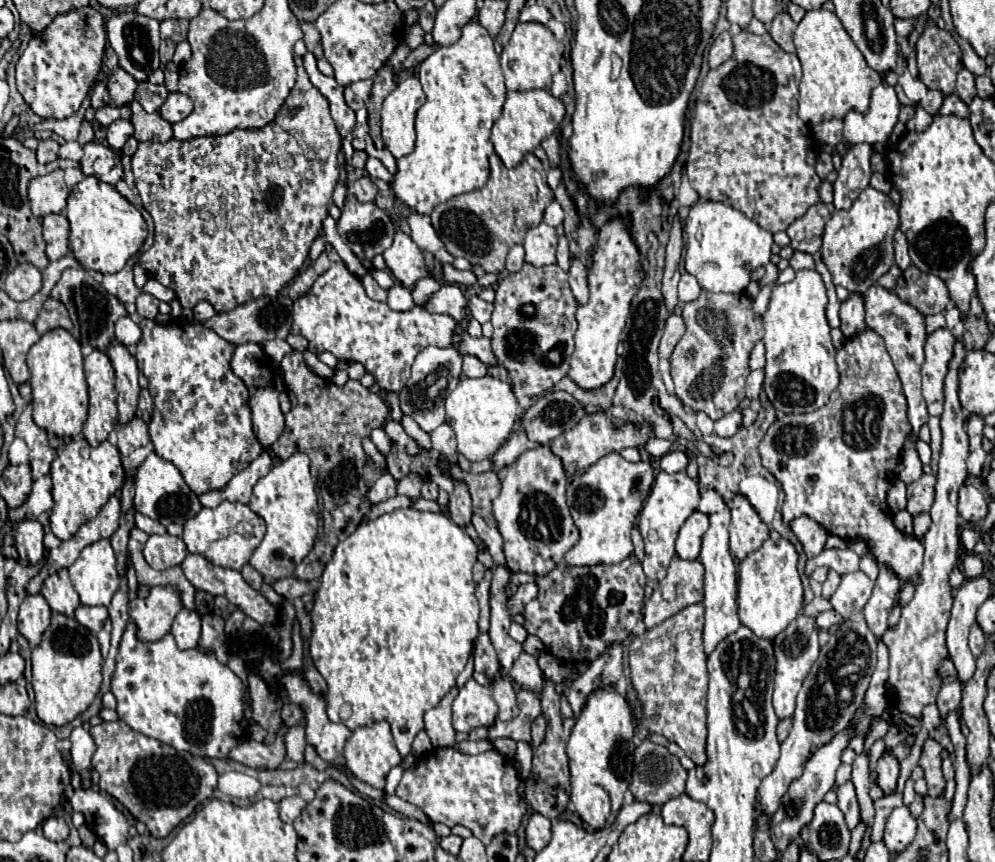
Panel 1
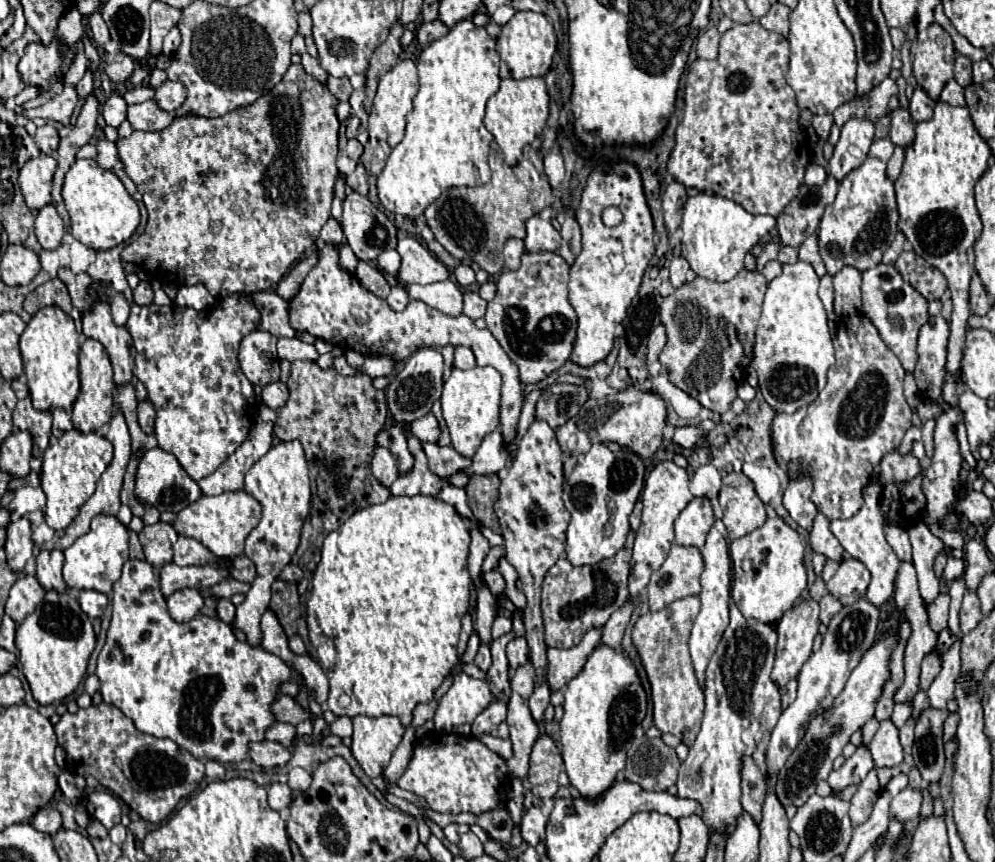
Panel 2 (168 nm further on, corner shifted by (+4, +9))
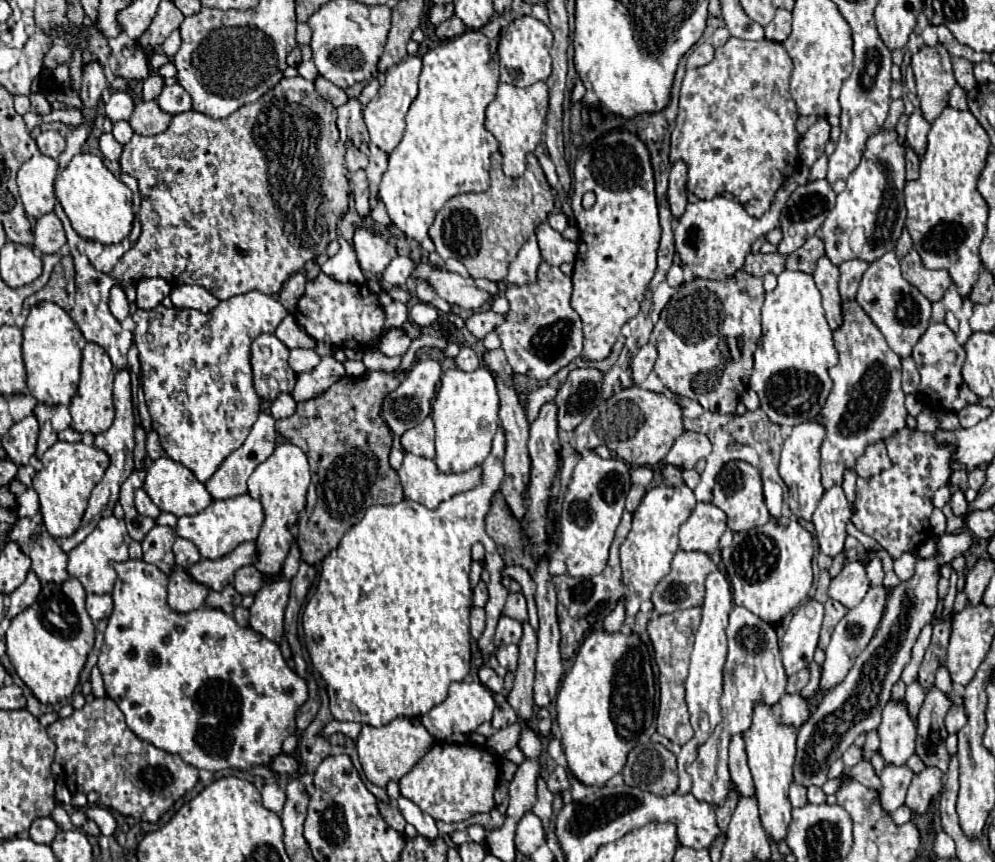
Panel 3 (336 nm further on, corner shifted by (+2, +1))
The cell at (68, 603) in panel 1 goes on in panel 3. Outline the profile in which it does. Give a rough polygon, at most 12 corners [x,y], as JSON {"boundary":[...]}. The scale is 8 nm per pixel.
{"boundary":[[36,535],[32,571],[42,583],[70,579],[68,555],[54,537]]}

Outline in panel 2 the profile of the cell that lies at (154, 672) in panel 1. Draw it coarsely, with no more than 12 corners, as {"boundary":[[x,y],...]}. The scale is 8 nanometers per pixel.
{"boundary":[[124,563],[102,699],[196,759],[244,761],[290,667],[174,621]]}

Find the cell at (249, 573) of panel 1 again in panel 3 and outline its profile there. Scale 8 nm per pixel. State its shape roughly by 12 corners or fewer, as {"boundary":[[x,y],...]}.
{"boundary":[[254,565],[236,571],[234,589],[256,595],[264,575]]}

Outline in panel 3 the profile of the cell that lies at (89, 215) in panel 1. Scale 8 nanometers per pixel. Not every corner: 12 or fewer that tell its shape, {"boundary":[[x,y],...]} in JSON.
{"boundary":[[94,153],[54,185],[74,231],[114,245],[132,231],[132,191]]}

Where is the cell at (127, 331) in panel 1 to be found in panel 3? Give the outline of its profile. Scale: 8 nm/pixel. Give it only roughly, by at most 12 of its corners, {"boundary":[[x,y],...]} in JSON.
{"boundary":[[122,287],[110,291],[110,311],[118,321],[130,315]]}

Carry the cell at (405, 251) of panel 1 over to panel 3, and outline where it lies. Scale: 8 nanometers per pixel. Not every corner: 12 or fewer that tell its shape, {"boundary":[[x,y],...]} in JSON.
{"boundary":[[414,263],[412,277],[434,287],[450,305],[470,311],[498,291],[488,279]]}

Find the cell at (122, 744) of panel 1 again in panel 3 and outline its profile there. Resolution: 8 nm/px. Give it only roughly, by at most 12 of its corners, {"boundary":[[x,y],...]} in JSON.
{"boundary":[[110,697],[46,731],[72,794],[156,823],[198,783]]}

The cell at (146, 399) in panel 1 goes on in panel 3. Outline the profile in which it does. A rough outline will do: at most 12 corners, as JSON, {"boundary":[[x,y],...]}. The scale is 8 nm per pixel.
{"boundary":[[148,431],[146,451],[152,461],[164,455],[158,433]]}

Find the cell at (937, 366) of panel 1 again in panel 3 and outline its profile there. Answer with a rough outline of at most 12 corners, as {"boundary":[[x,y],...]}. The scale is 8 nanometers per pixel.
{"boundary":[[930,323],[912,351],[918,401],[960,411],[978,397],[962,379],[964,349]]}

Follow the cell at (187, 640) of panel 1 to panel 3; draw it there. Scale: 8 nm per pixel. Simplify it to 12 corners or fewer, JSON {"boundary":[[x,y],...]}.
{"boundary":[[174,567],[168,603],[174,611],[194,611],[208,589]]}

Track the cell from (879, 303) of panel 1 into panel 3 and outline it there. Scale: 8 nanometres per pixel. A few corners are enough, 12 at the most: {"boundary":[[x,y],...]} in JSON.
{"boundary":[[894,251],[870,263],[856,301],[890,349],[910,357],[930,301]]}

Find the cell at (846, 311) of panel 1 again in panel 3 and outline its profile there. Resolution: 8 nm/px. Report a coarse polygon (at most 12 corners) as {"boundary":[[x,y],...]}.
{"boundary":[[852,259],[840,265],[840,295],[856,299],[868,263]]}

